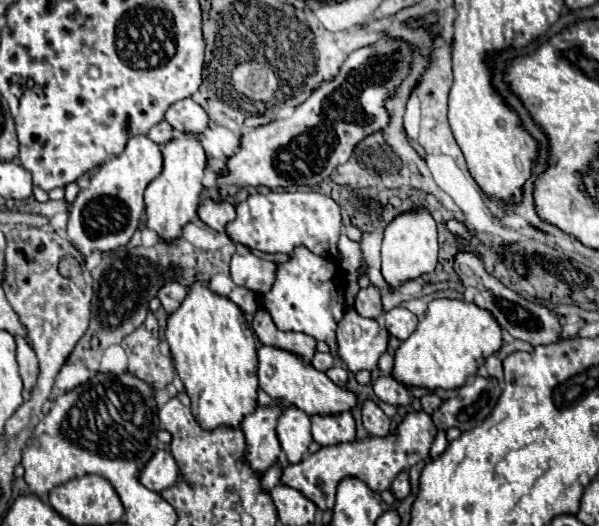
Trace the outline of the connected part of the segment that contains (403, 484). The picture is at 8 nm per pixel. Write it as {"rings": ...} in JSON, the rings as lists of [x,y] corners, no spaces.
{"rings":[[[400,472],[400,474],[394,478],[390,492],[394,494],[396,500],[404,500],[404,498],[410,494],[410,482],[408,482],[408,474],[406,474],[406,472]]]}

